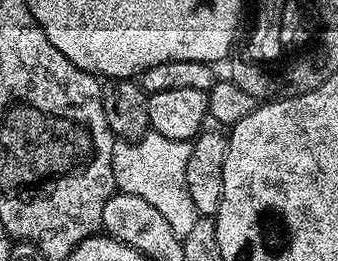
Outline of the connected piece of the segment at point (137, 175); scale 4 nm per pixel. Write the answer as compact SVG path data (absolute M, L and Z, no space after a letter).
M157 132L144 133L139 140L116 141L111 164L117 189L136 194L162 214L171 230L180 239L190 234L200 215L186 185L186 165L192 145L189 141L163 138Z

